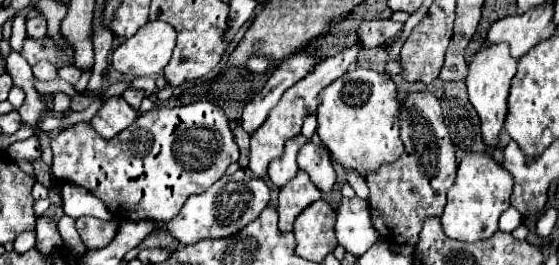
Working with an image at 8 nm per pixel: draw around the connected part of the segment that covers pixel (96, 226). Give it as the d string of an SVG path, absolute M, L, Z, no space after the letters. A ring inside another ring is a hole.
M80 217L76 219L76 229L84 241L84 245L88 249L100 249L106 247L114 235L116 235L116 227L110 225L108 221L96 219L96 217Z

